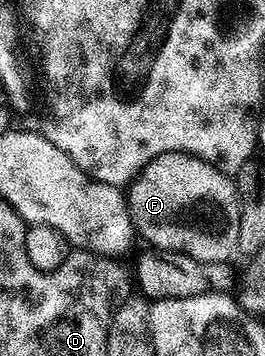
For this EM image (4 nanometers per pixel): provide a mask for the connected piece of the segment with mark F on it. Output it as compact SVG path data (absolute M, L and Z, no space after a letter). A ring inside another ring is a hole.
M163 153L158 155L136 177L126 189L128 214L132 228L149 241L151 248L165 253L190 255L202 263L231 262L237 256L238 223L240 222L240 200L236 182L229 174L214 167L201 157L189 153Z

